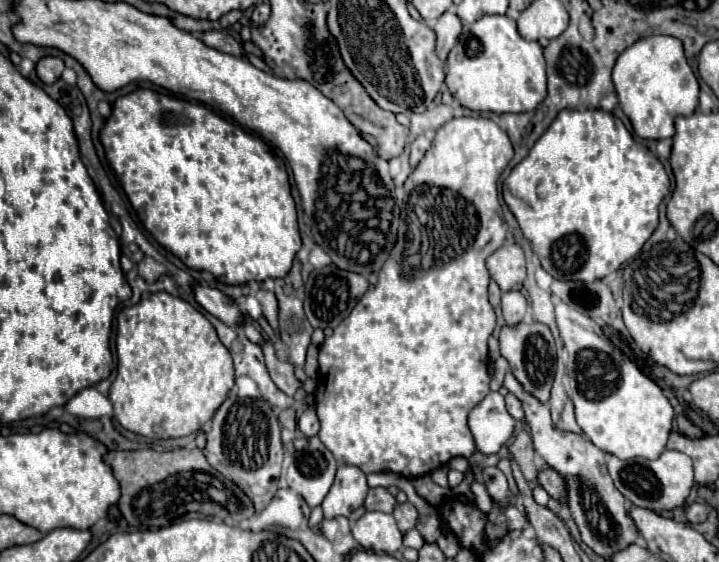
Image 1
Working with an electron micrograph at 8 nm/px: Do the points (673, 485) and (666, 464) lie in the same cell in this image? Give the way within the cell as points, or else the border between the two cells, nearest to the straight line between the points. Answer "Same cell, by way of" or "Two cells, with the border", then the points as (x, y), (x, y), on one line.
Same cell, by way of (666, 476)

